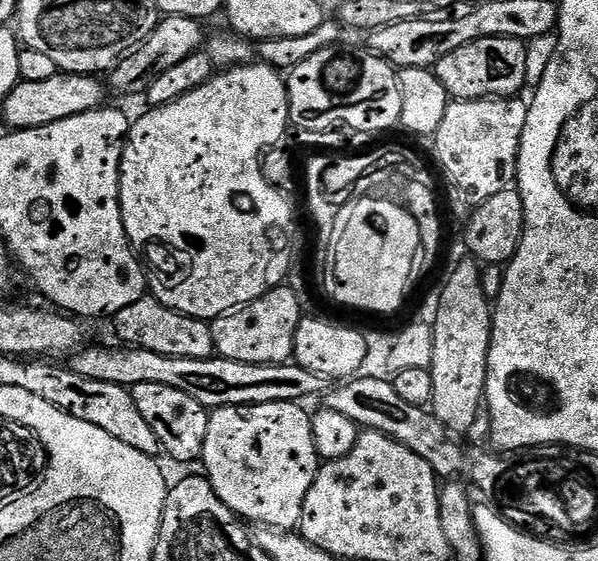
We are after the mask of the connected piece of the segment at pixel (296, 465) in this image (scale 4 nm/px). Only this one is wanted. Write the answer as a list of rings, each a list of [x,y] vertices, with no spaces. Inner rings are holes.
[[[268,402],[267,404],[255,404],[254,406],[218,406],[216,409],[210,413],[209,423],[207,424],[207,440],[205,441],[205,453],[203,455],[203,463],[205,462],[204,473],[207,475],[209,483],[213,485],[213,491],[219,496],[219,500],[223,500],[223,504],[227,504],[227,508],[231,508],[234,514],[237,515],[238,519],[248,520],[250,523],[261,522],[262,527],[272,528],[275,530],[283,530],[286,532],[292,531],[294,528],[300,527],[301,524],[301,513],[303,512],[303,500],[307,500],[307,492],[311,488],[311,484],[315,480],[319,469],[319,459],[317,457],[317,449],[315,448],[315,436],[311,432],[311,414],[307,409],[304,410],[304,405],[298,404],[296,402]]]

